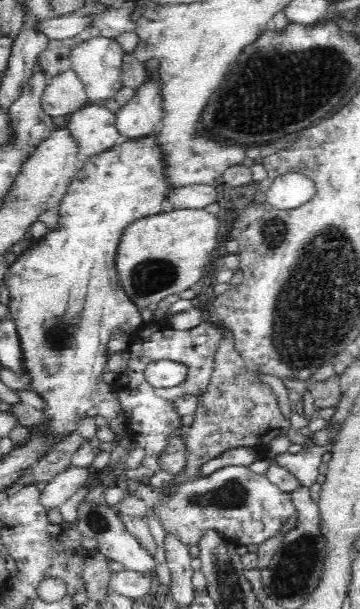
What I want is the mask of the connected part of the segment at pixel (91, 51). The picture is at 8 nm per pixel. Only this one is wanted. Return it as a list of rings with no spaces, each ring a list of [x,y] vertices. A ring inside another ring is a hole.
[[[106,36],[89,37],[74,47],[70,57],[72,70],[82,80],[86,95],[92,103],[102,104],[105,100],[112,98],[123,86],[121,68],[126,53],[116,38]]]

